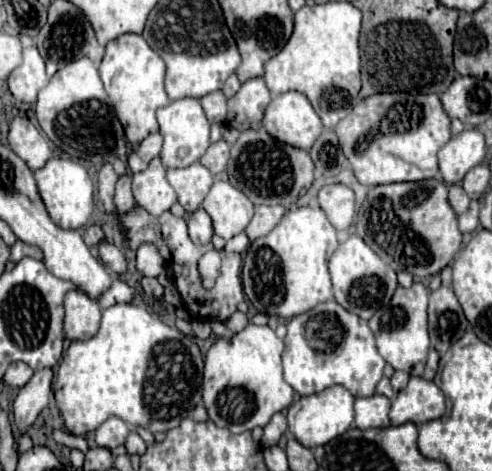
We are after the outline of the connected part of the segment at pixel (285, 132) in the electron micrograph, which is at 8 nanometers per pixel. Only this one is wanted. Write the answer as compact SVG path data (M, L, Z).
M292 90L286 94L272 96L270 92L270 106L264 114L264 128L268 134L272 134L276 140L296 146L302 150L310 150L312 142L324 132L332 130L336 134L336 127L326 128L320 122L320 116L304 98L304 94Z

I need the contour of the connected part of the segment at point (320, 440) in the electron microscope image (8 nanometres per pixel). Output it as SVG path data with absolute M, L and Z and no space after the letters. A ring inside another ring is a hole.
M330 386L318 394L302 396L288 408L288 428L296 436L296 440L306 448L316 448L328 444L332 438L344 434L354 422L354 396L344 386Z

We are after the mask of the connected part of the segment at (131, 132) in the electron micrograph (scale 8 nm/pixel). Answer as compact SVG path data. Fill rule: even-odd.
M122 34L106 44L106 54L100 62L100 78L110 96L114 112L124 126L130 144L140 144L148 134L159 132L156 111L166 106L168 94L164 90L164 60L146 44L140 34Z

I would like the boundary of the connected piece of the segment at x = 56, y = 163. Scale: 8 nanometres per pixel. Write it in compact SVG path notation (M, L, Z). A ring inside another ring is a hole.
M50 158L40 170L34 172L38 192L44 200L44 206L54 224L60 228L80 230L86 226L92 210L94 210L94 184L84 166L64 158Z

